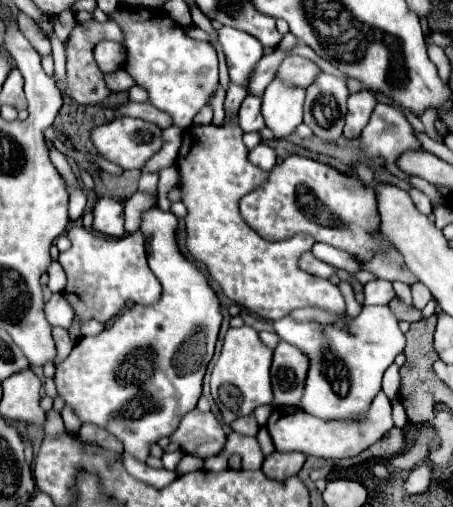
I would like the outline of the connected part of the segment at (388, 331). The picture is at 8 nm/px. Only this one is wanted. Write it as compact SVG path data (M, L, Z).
M364 306L360 316L350 320L346 328L322 326L318 322L294 322L290 316L272 322L282 340L294 344L310 358L306 390L298 408L322 420L364 420L374 396L380 392L384 370L406 346L398 320L392 320L396 320L396 316L388 306Z

